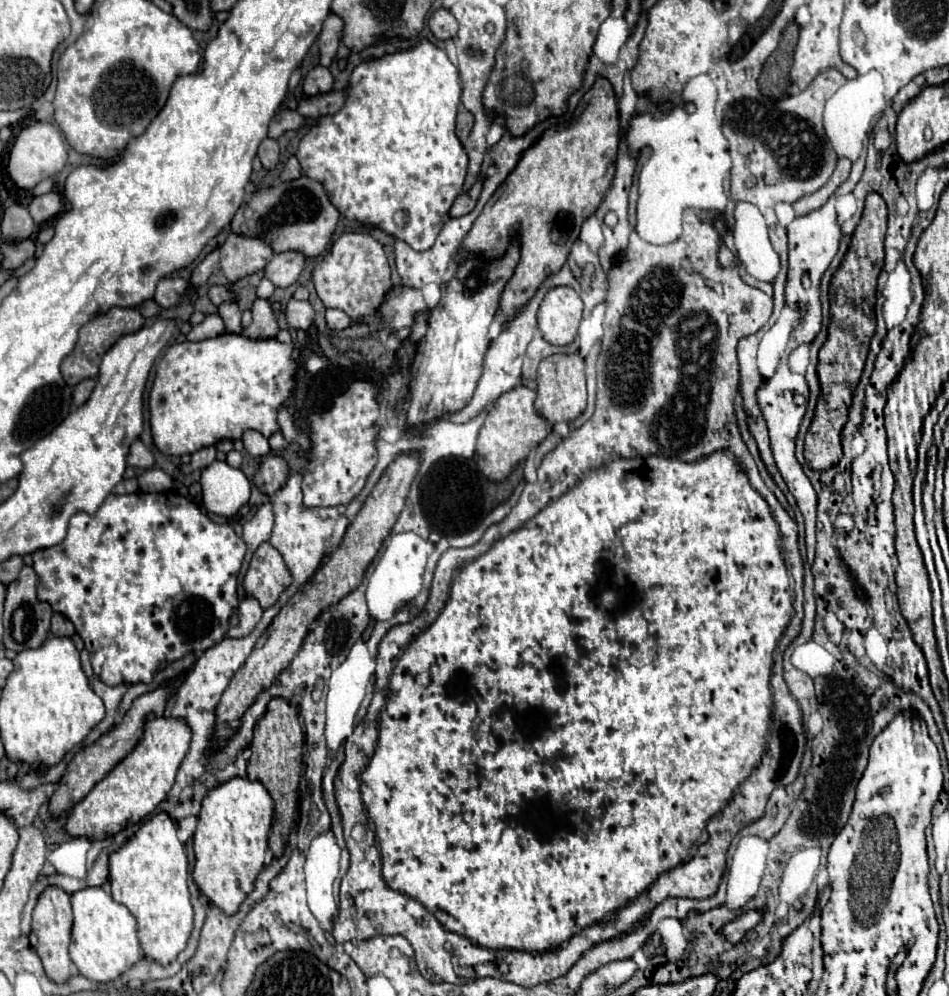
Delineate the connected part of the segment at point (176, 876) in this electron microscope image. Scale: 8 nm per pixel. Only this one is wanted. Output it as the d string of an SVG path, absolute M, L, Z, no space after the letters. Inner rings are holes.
M165 811L145 821L139 827L139 831L121 845L121 849L109 855L111 895L115 901L125 903L127 909L133 913L133 917L137 919L137 937L143 945L145 955L159 961L161 965L169 965L177 957L177 953L185 949L185 943L193 929L193 907L189 901L187 877L189 877L189 863L187 863L185 847L177 839L177 829L175 829L173 819Z

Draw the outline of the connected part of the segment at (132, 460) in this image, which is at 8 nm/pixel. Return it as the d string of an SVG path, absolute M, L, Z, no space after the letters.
M137 439L135 443L131 443L131 451L129 451L129 455L127 455L127 463L129 463L131 467L149 469L149 467L153 467L155 459L153 459L151 451Z

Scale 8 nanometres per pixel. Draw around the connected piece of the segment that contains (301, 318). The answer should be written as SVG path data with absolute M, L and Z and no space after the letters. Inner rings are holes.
M291 299L285 307L285 319L287 319L287 325L293 327L293 329L309 329L311 323L313 323L313 317L315 317L315 311L311 307L309 301L295 301Z

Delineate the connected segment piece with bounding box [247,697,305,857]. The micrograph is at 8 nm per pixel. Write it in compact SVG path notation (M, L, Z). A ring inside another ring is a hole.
M275 697L267 705L267 711L263 717L255 723L253 729L253 741L251 741L251 757L247 761L247 773L249 777L261 781L265 789L269 791L273 803L275 803L275 815L269 835L269 847L275 857L283 855L283 849L289 839L289 831L295 827L297 819L297 803L299 803L299 781L303 773L303 747L305 747L305 733L299 723L295 707Z

